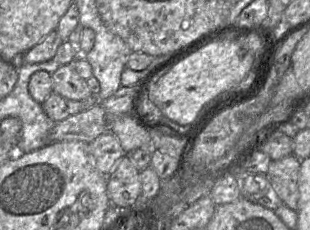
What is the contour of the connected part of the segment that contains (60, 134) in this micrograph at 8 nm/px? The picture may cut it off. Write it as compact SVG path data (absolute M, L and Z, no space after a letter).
M98 101L91 108L56 122L49 133L49 143L59 141L90 143L108 130L109 121Z

